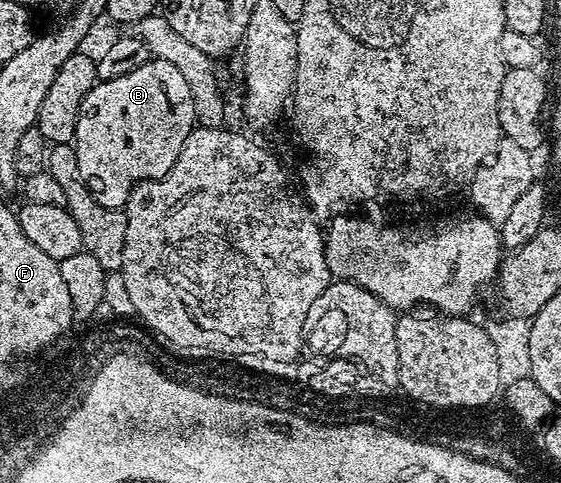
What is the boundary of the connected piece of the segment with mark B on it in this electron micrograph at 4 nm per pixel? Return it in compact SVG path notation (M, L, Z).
M150 58L148 63L139 65L139 69L126 73L124 77L97 82L91 93L83 97L72 142L77 154L79 177L83 177L87 189L91 189L99 205L124 208L134 187L142 181L162 179L173 168L179 149L183 149L183 141L187 141L194 126L193 98L183 73L179 73L171 61Z

